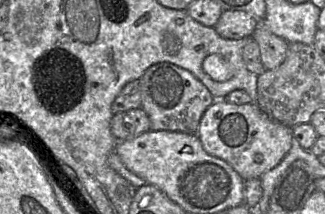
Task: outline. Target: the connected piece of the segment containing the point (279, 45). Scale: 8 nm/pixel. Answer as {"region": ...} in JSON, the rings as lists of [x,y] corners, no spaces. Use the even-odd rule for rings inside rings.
{"region":[[[259,20],[251,37],[259,46],[260,59],[265,70],[275,69],[284,61],[288,42],[261,26]]]}

